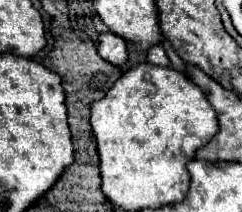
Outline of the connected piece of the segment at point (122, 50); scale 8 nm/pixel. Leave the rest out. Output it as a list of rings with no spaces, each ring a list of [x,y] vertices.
[[[100,34],[98,36],[98,54],[114,64],[116,68],[122,68],[128,62],[128,48],[126,40],[116,36],[116,34]]]

